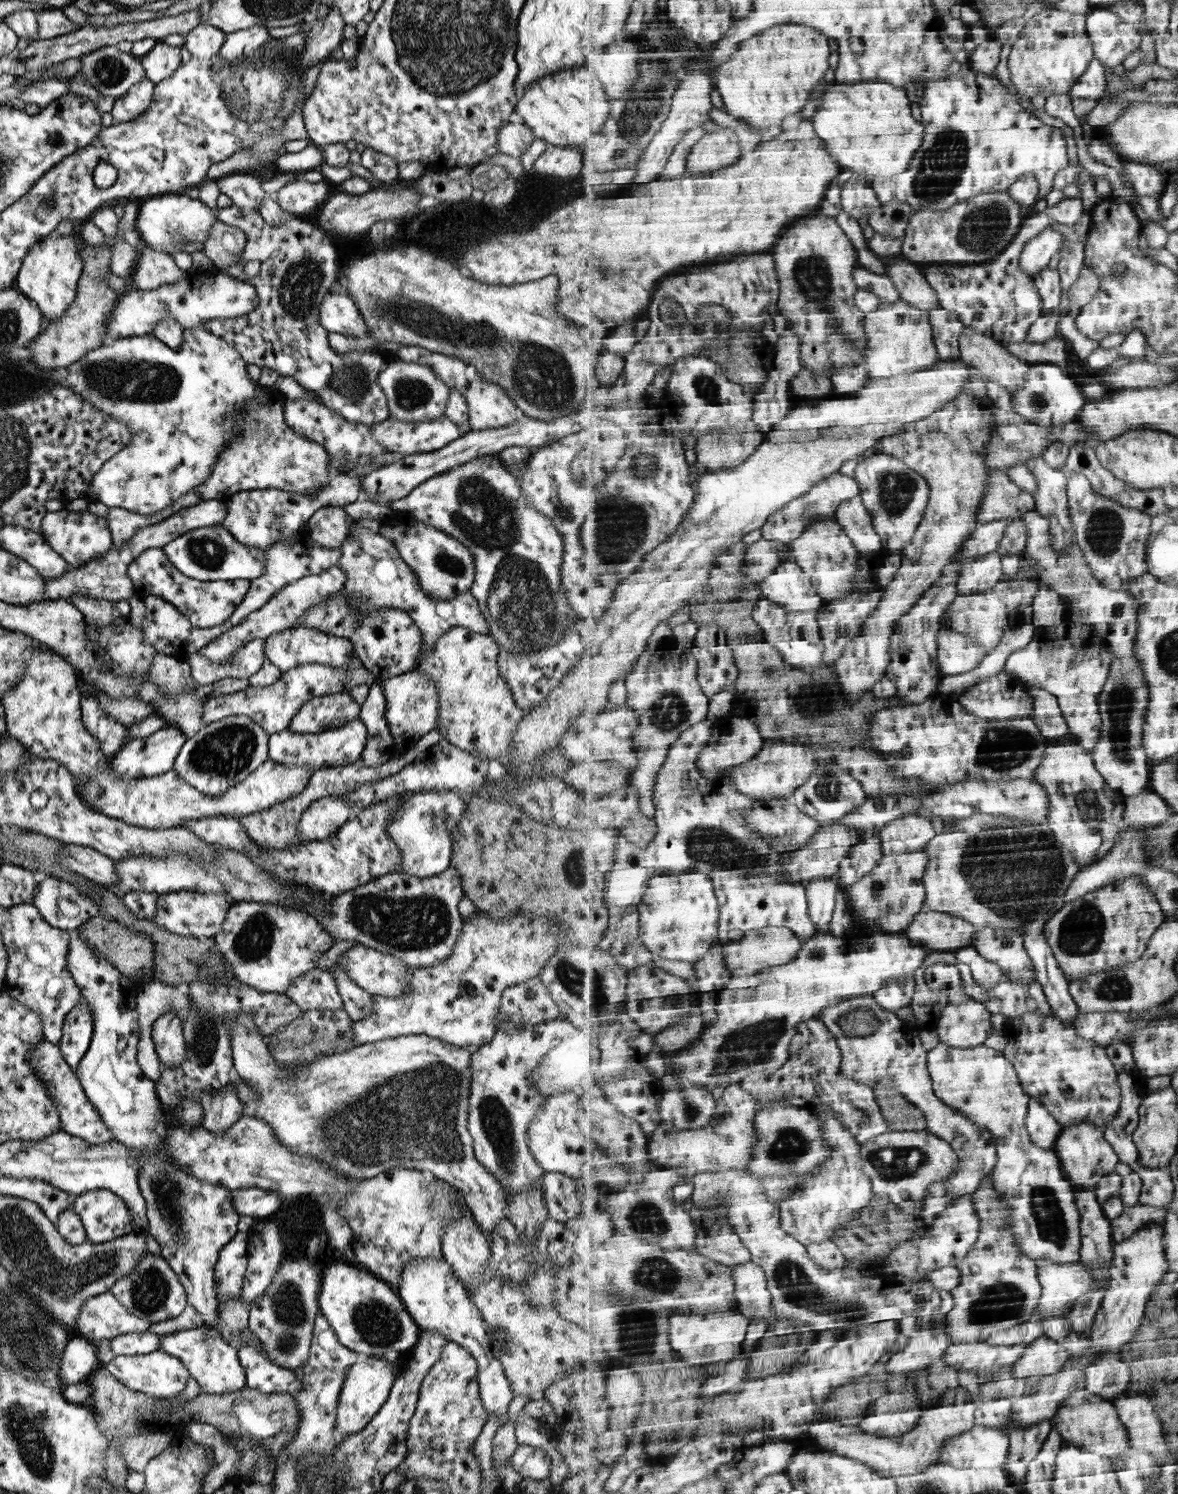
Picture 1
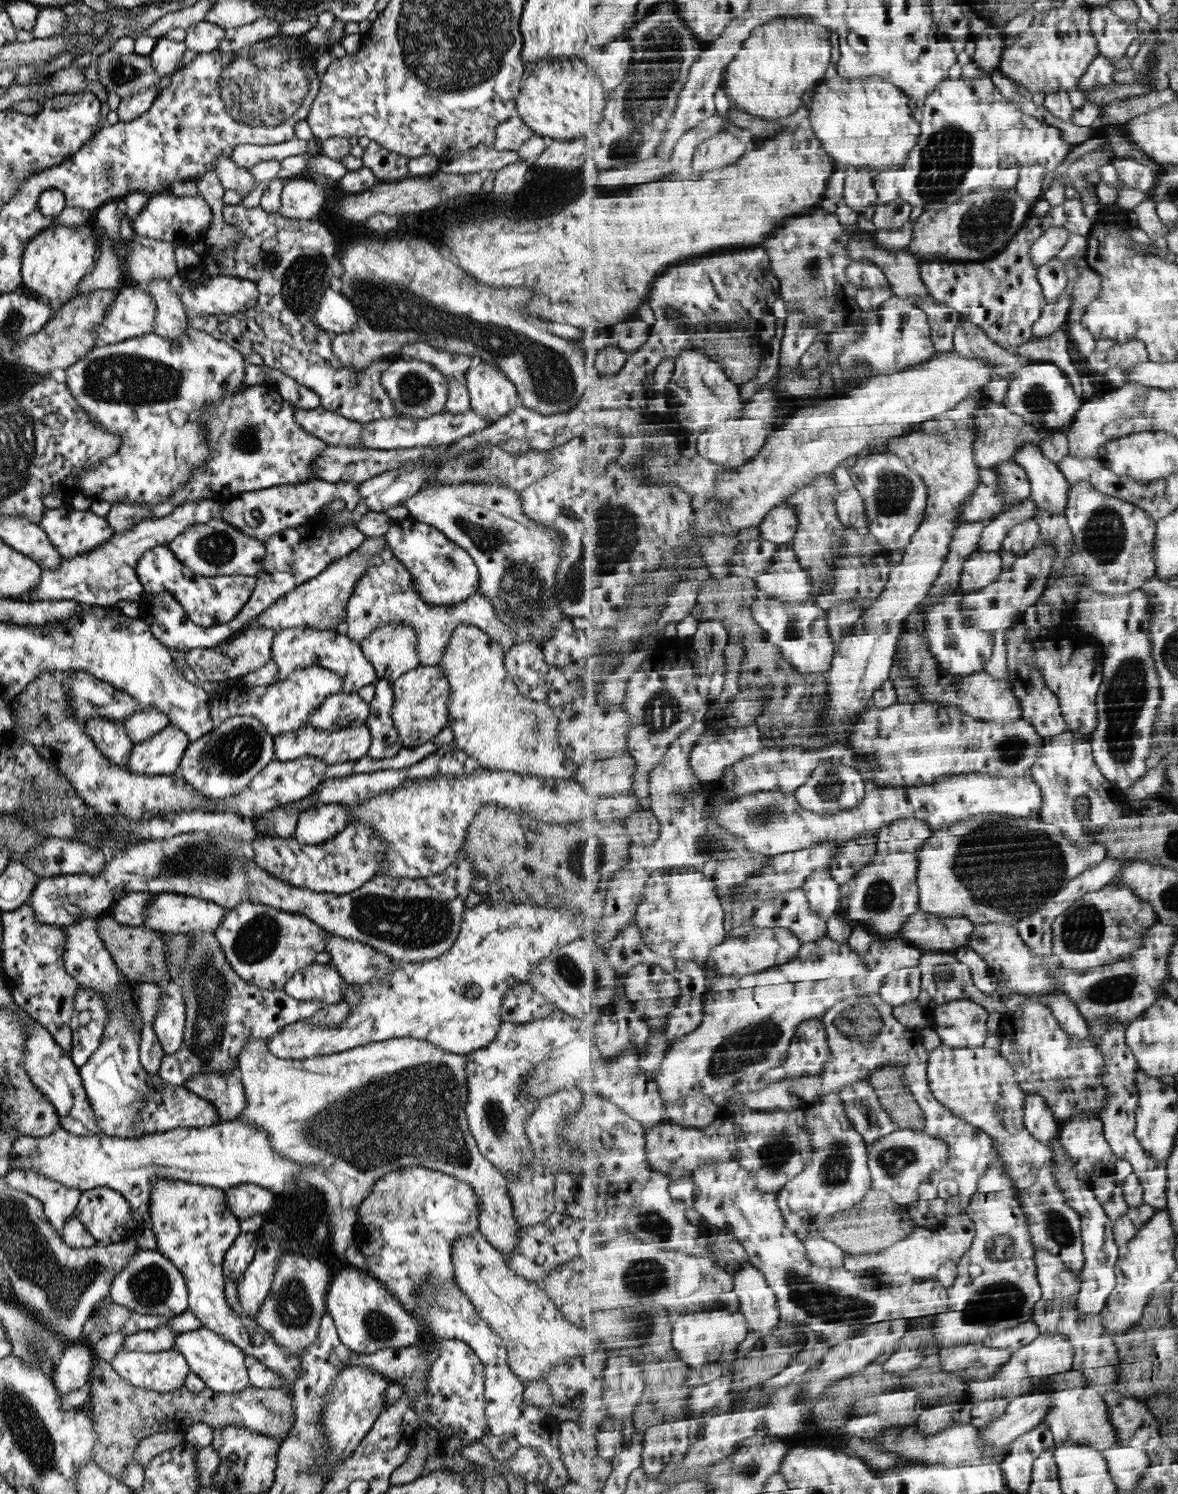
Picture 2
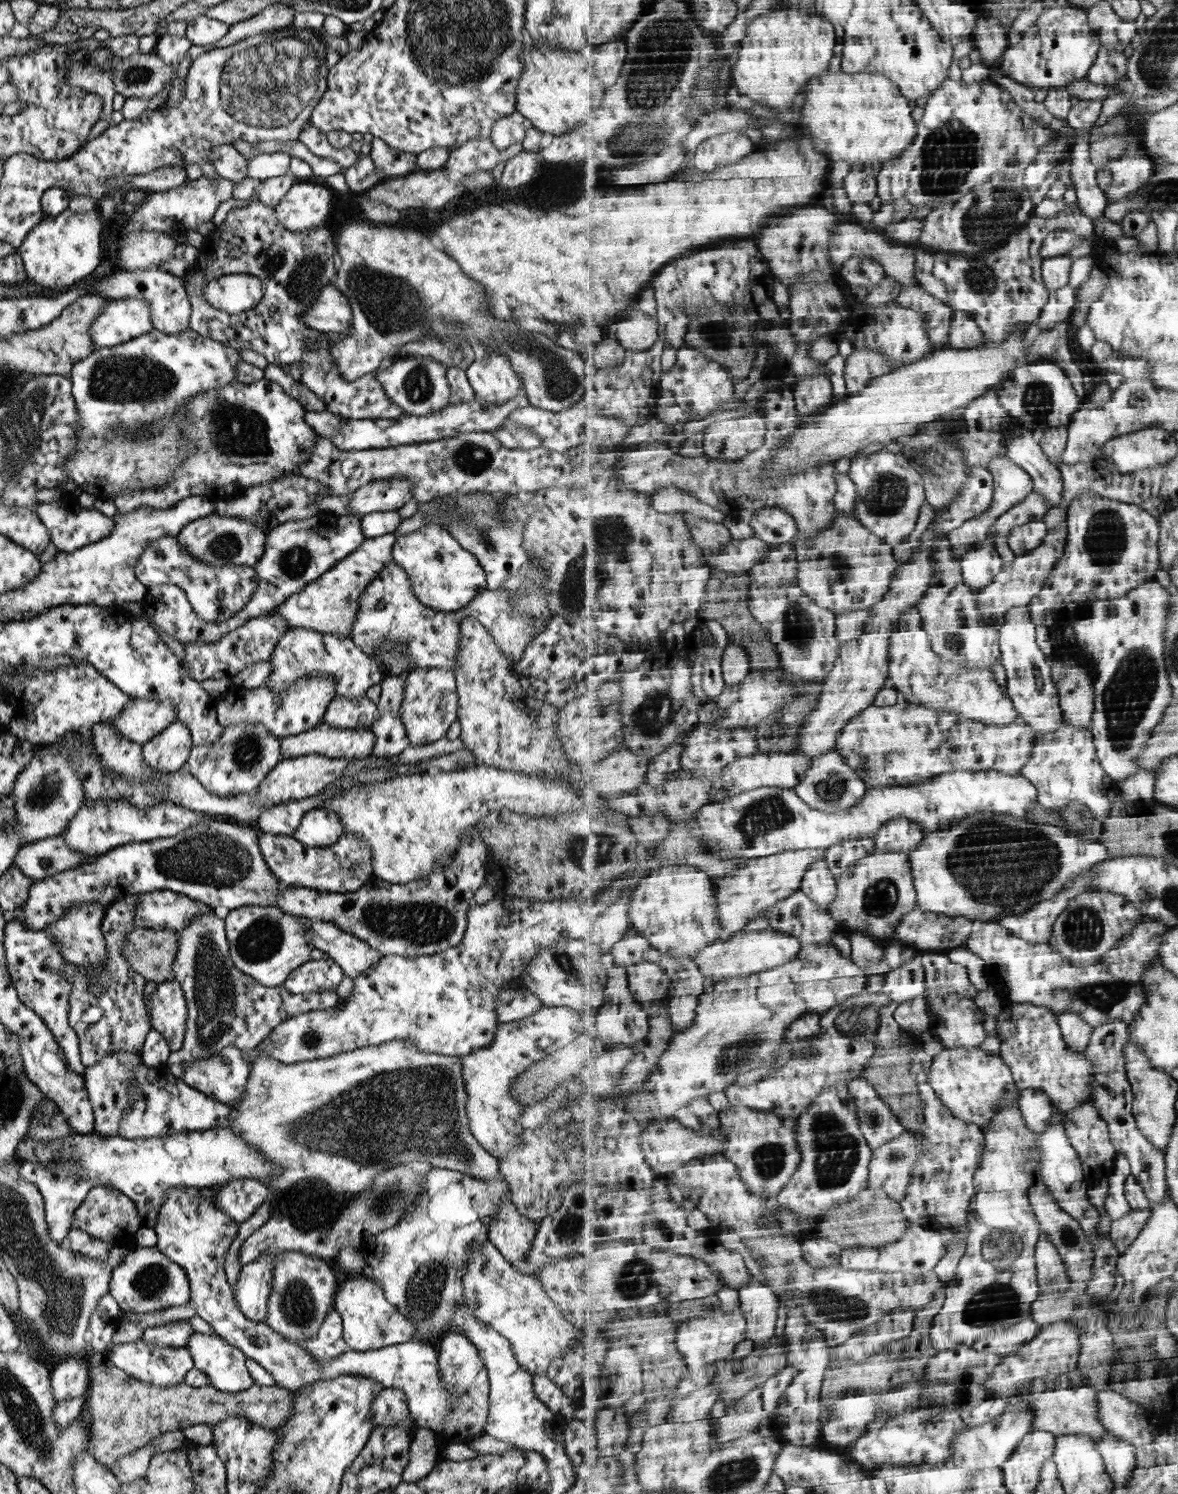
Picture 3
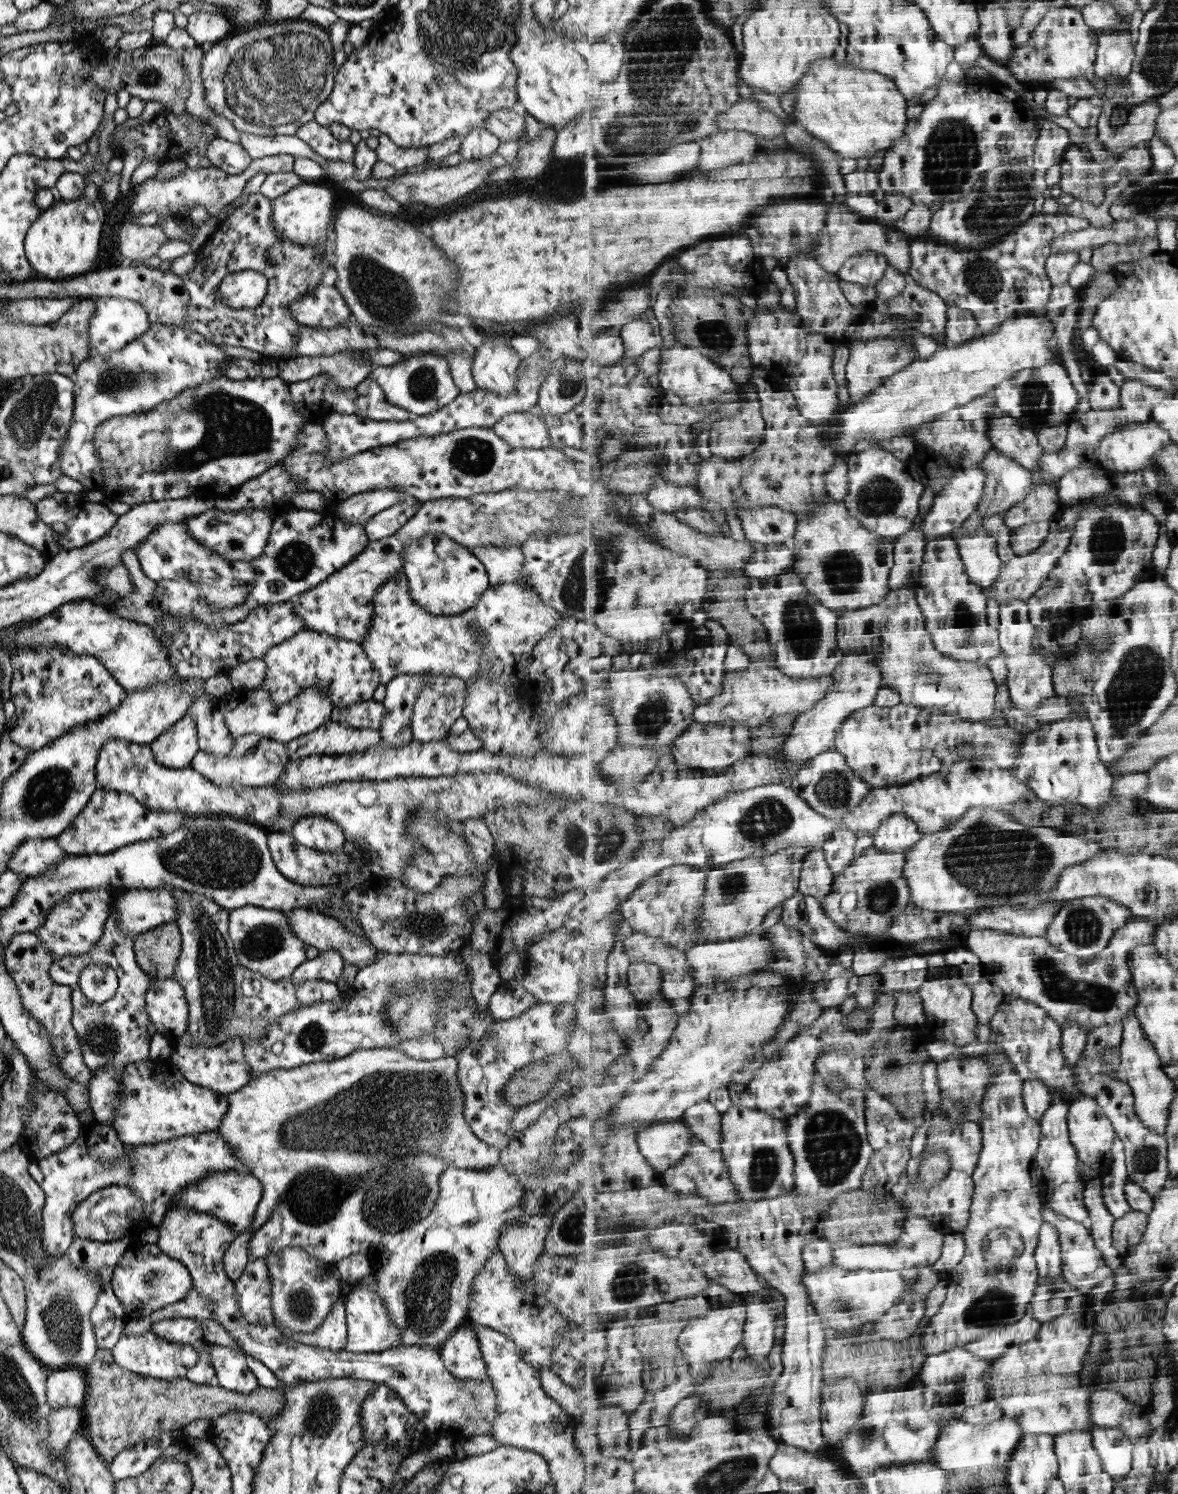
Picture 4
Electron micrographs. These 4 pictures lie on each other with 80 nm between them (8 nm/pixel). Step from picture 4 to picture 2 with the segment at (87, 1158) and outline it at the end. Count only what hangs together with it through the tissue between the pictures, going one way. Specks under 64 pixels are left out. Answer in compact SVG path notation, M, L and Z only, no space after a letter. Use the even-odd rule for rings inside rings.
M22 1168L10 1169L2 1178L9 1188L26 1192L41 1202L45 1218L52 1229L60 1234L64 1220L72 1216L79 1200L78 1188L63 1186L60 1182Z

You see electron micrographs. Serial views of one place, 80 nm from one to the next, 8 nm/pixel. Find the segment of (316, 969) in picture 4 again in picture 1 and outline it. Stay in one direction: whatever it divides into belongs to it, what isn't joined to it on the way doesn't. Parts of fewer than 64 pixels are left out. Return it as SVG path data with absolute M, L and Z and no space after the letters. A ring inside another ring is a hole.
M314 968L285 988L285 996L291 999L300 1010L336 1010L342 1008L342 1000L337 993L335 978L329 970L321 971Z

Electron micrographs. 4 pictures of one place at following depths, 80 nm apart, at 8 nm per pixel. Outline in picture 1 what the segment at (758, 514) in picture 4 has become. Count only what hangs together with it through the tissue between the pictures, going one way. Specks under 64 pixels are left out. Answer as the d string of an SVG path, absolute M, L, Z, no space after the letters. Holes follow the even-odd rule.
M836 472L829 478L819 480L809 492L801 495L800 498L796 498L792 503L788 503L785 509L779 510L769 517L762 528L762 535L765 540L778 540L791 544L806 532L809 525L827 519L836 519L839 507L845 501L860 495L861 492L859 481L855 477Z

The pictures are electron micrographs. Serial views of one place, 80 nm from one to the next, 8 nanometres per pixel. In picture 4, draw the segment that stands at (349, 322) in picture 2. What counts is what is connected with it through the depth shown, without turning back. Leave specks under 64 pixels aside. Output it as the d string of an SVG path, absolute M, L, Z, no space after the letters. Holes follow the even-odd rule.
M319 284L309 294L298 296L289 312L294 321L311 328L333 328L351 318L349 307L333 285Z

